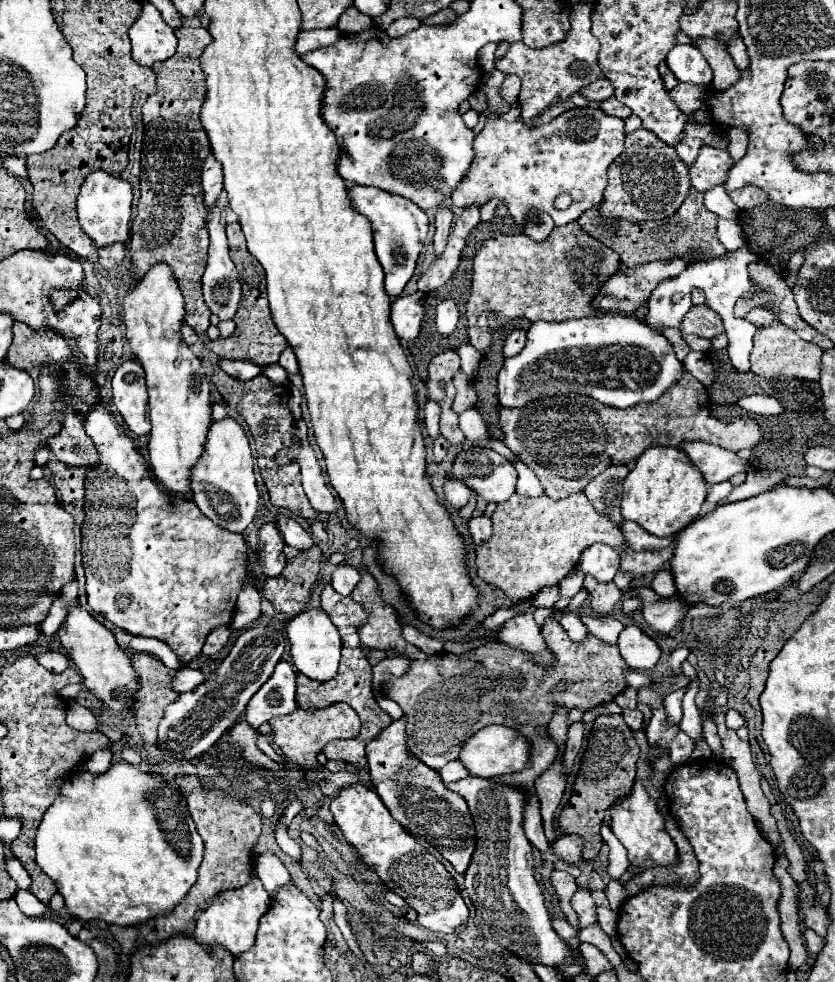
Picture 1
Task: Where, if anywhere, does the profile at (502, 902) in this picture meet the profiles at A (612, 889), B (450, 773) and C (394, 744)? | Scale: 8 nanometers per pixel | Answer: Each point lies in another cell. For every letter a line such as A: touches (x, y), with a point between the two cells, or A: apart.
A: apart
B: touches (458, 779)
C: touches (472, 820)

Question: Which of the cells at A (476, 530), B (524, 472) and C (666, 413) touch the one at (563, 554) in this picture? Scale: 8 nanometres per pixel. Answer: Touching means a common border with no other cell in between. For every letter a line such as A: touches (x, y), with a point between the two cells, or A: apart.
A: touches (490, 535)
B: touches (528, 495)
C: touches (564, 497)

